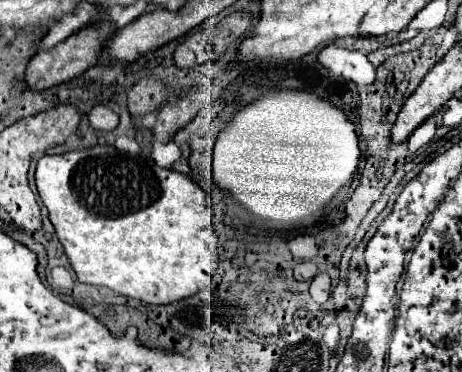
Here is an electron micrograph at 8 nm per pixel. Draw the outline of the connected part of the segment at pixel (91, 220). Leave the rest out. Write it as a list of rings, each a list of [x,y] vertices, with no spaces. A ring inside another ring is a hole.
[[[95,145],[91,149],[41,157],[37,161],[35,183],[37,183],[37,191],[39,191],[45,207],[49,209],[49,219],[51,219],[55,231],[57,231],[57,237],[59,237],[63,249],[65,249],[65,255],[69,257],[69,263],[71,263],[73,271],[77,273],[77,279],[81,283],[105,285],[105,287],[113,289],[119,295],[133,297],[133,299],[139,299],[143,303],[155,303],[155,305],[173,303],[173,301],[179,301],[183,297],[191,297],[191,295],[195,295],[197,291],[201,291],[203,287],[207,287],[211,283],[211,277],[217,269],[217,235],[211,227],[213,213],[211,213],[211,205],[207,201],[207,193],[197,183],[193,183],[187,175],[171,171],[171,169],[161,169],[151,159],[145,159],[145,157],[123,155],[115,147],[109,147],[109,145]],[[99,167],[105,169],[105,175],[99,175]]]

